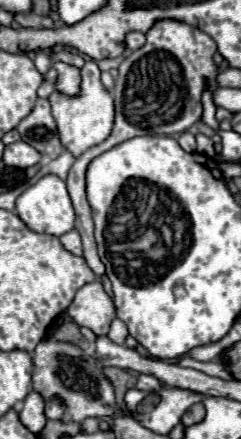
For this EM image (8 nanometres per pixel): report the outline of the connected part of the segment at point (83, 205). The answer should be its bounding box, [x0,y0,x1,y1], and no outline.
[66,20,220,278]

